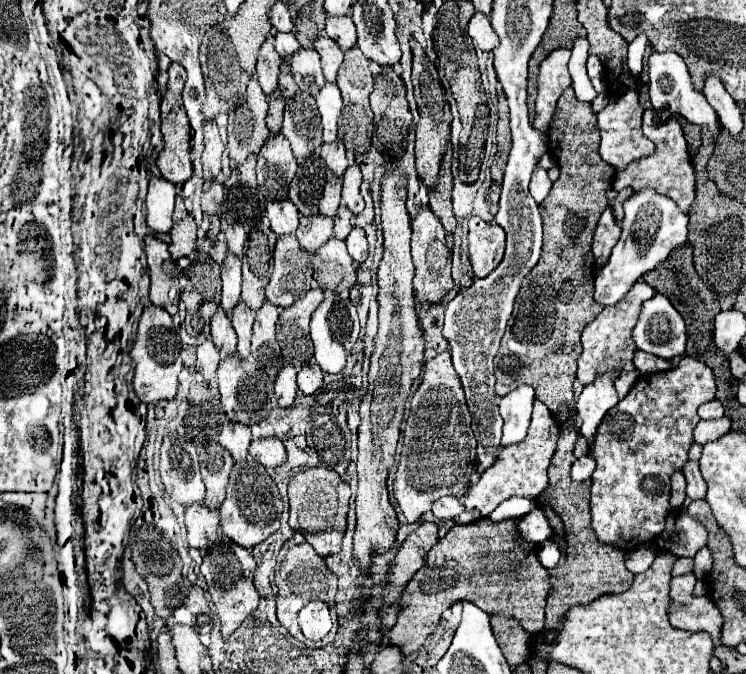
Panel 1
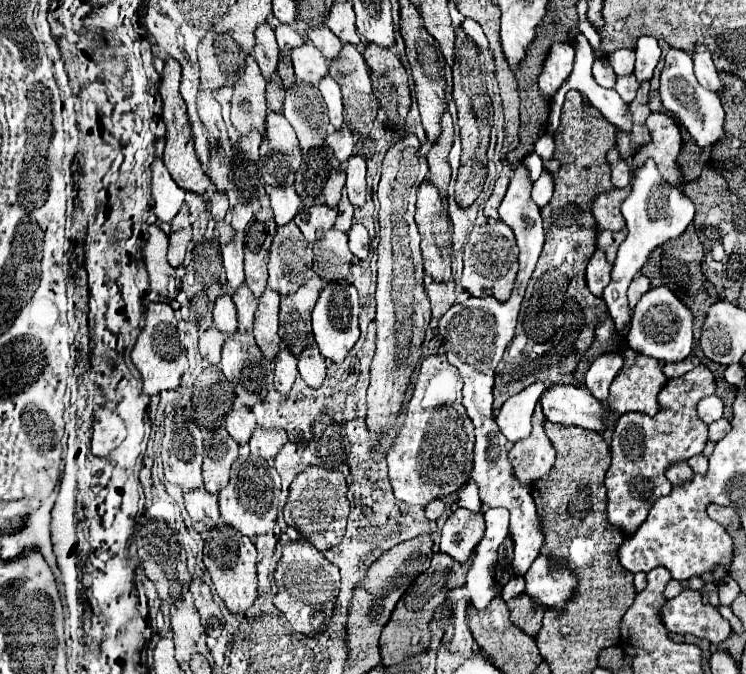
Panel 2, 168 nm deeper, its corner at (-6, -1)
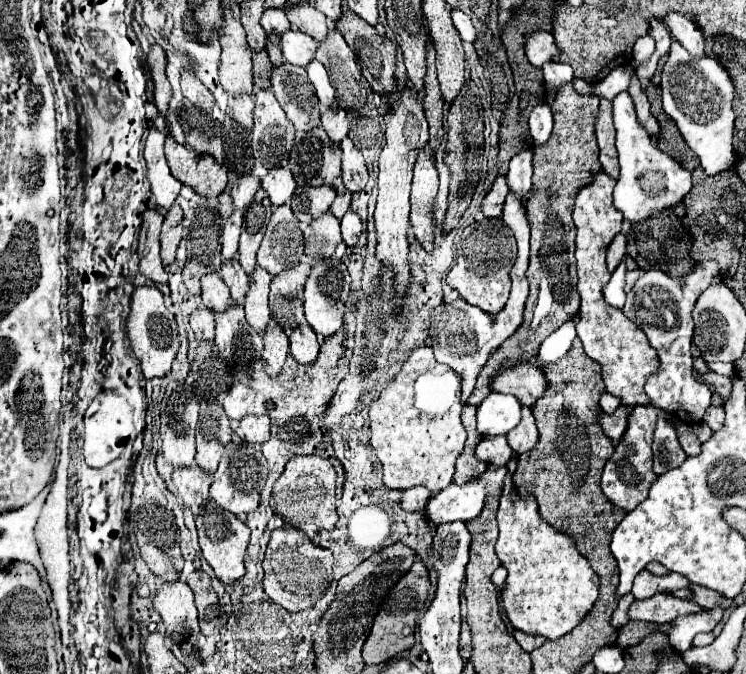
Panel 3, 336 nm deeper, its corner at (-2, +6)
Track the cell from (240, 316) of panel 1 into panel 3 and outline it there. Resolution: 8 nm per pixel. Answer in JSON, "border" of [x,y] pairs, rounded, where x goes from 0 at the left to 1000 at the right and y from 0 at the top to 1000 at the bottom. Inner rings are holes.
{"border":[[[318,384],[312,387],[299,387],[296,393],[296,411],[302,417],[302,423],[310,429],[310,444],[312,450],[320,450],[328,444],[328,435],[334,432],[334,411],[326,402],[326,396],[320,393]]]}

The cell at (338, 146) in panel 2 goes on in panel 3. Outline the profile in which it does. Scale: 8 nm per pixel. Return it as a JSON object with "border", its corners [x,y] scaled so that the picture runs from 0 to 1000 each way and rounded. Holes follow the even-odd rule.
{"border":[[[441,159],[438,165],[430,168],[430,185],[444,203],[446,212],[454,212],[457,206],[465,203],[468,182],[465,182],[465,168],[457,159]]]}

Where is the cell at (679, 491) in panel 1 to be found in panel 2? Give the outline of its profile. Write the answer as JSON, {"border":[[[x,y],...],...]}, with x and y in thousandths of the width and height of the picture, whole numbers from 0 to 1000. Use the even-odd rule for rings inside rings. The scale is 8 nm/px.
{"border":[[[905,685],[902,691],[897,691],[897,697],[891,700],[891,706],[894,706],[897,715],[902,715],[902,721],[908,721],[908,718],[924,715],[926,706],[929,706],[929,697],[924,694],[921,685]]]}

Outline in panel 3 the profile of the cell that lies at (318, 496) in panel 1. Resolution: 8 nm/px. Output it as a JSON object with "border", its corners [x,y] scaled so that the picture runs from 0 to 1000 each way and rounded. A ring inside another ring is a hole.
{"border":[[[395,675],[387,681],[382,699],[366,720],[363,755],[377,764],[385,779],[403,785],[414,797],[420,797],[430,785],[444,788],[452,776],[449,708],[449,696],[438,681],[422,675]]]}

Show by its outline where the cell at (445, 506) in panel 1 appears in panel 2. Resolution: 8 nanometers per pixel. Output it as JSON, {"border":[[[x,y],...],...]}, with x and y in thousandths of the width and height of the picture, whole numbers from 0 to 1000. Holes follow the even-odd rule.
{"border":[[[580,742],[578,748],[570,751],[570,760],[572,760],[572,769],[575,769],[575,772],[586,772],[586,769],[591,769],[591,766],[599,760],[599,745],[594,745],[594,742]]]}

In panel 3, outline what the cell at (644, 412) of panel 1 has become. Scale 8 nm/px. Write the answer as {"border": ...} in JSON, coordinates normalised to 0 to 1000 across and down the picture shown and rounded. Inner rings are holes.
{"border":[[[865,601],[865,604],[851,604],[843,616],[843,636],[838,639],[838,648],[830,654],[830,660],[824,663],[824,672],[819,675],[819,681],[811,690],[808,699],[808,714],[806,714],[806,726],[814,734],[814,740],[838,755],[846,758],[851,755],[865,737],[867,728],[873,723],[873,717],[878,714],[878,702],[875,702],[875,675],[873,675],[873,648],[878,639],[878,628],[881,622],[899,622],[897,613],[891,613],[889,607],[875,607],[875,601]]]}

